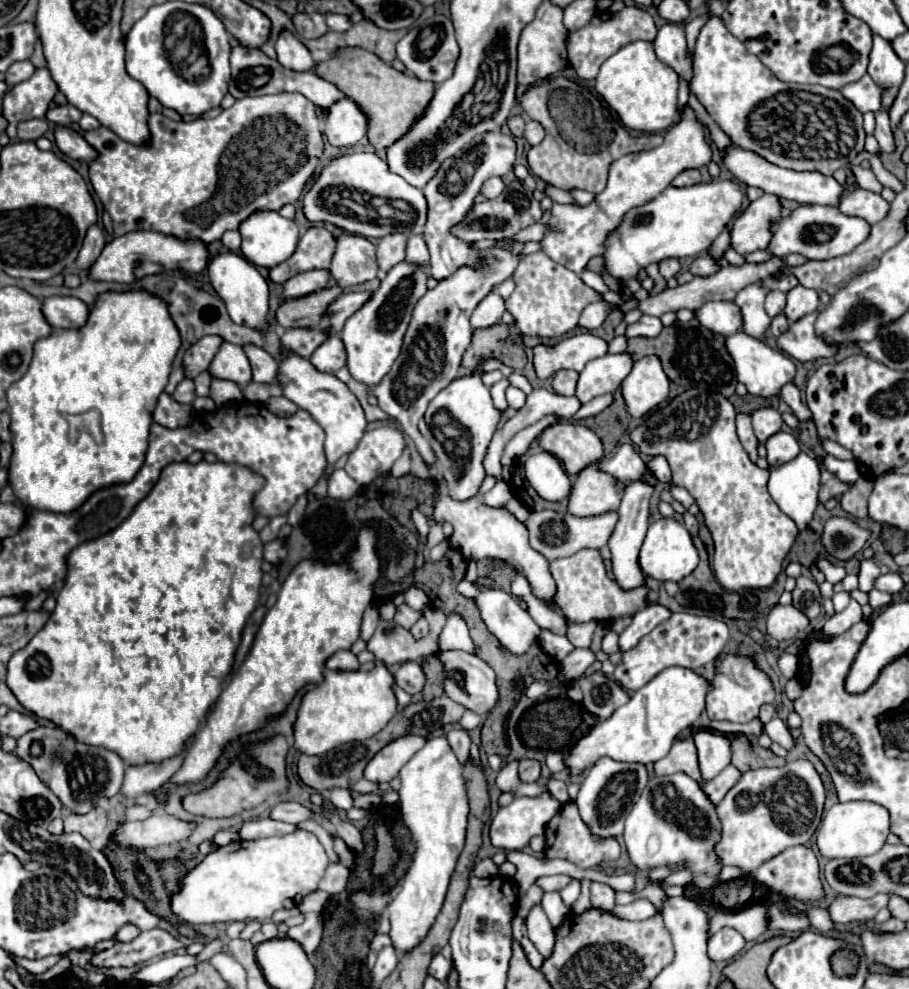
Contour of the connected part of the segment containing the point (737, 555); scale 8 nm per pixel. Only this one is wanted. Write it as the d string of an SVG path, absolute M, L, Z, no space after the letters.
M687 390L673 398L667 406L661 406L651 416L647 416L645 424L637 426L631 432L631 444L639 448L641 456L663 454L673 472L673 486L683 486L695 498L715 542L713 568L719 584L731 592L739 592L745 588L767 590L775 584L783 560L791 550L799 530L795 522L787 514L783 514L779 506L771 500L767 492L769 472L759 470L759 466L749 460L747 452L743 452L743 446L739 444L735 432L735 416L737 412L733 404L719 392Z

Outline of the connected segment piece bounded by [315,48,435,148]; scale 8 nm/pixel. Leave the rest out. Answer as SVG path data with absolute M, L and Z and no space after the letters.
M363 48L341 50L339 58L319 62L315 66L315 74L325 78L327 82L333 82L347 98L353 98L363 108L369 120L367 138L375 148L389 148L395 140L407 134L409 128L423 116L435 92L435 86L431 82L423 82L415 76L397 72L387 62L379 60L375 54Z

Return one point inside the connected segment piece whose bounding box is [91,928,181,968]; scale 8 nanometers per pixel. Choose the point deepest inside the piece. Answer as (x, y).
(147, 945)

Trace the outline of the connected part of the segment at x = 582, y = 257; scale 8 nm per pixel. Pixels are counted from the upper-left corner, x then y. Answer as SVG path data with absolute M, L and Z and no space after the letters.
M685 112L681 120L669 128L661 146L653 150L643 150L635 154L627 154L615 160L609 168L609 180L601 194L595 196L587 206L579 204L559 204L553 202L551 218L547 220L547 232L541 238L541 252L547 254L553 262L563 264L565 268L581 274L587 262L593 256L599 256L599 244L603 244L607 233L615 229L621 216L639 204L647 204L653 200L663 188L671 184L671 180L689 168L701 168L711 162L711 148L705 142L703 126L695 120L691 112Z

